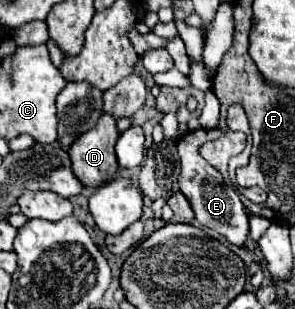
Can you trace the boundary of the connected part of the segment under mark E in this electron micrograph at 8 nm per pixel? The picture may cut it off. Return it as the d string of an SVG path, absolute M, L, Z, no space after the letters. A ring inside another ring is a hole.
M197 129L197 131L189 131L187 135L181 137L181 141L177 145L179 147L179 159L181 159L179 189L189 199L189 203L195 211L195 219L203 227L215 229L233 245L243 245L247 239L247 231L249 231L249 215L247 215L237 191L233 187L225 185L219 171L215 171L215 167L207 165L205 159L201 159L201 155L199 155L199 147L207 141L217 139L219 135L221 135L219 129Z

